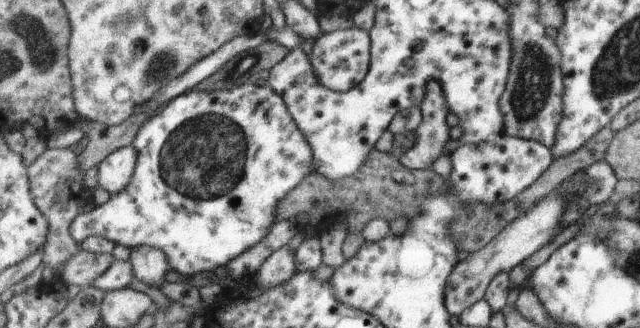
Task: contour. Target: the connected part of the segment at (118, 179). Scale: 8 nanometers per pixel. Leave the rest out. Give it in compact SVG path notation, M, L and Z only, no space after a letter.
M134 145L113 152L99 166L101 186L111 195L126 190L134 178L138 161L139 152Z

